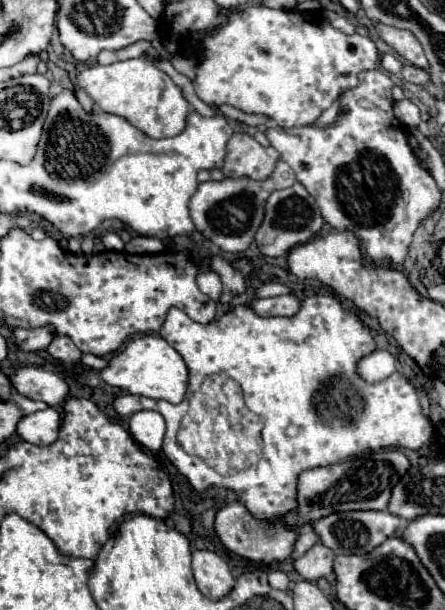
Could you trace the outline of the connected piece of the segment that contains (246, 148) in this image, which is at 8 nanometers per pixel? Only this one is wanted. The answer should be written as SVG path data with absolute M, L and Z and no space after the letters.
M234 134L226 144L222 172L230 178L268 178L280 154L272 146L260 146L250 134Z

